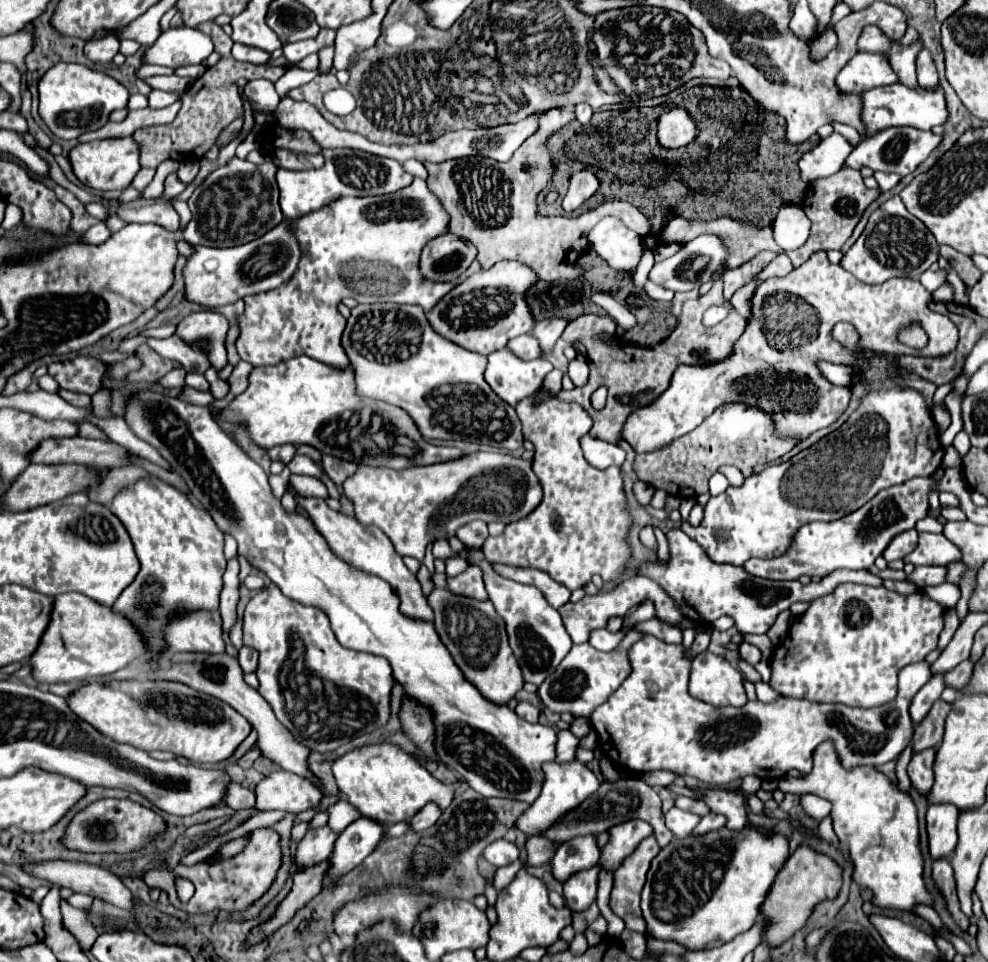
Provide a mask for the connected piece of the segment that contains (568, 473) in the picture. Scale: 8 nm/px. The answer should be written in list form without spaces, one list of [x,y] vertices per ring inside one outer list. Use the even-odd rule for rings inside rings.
[[[554,369],[542,385],[546,393],[544,401],[536,401],[536,395],[532,395],[532,397],[524,397],[514,407],[518,419],[522,421],[524,439],[534,443],[532,469],[542,483],[544,497],[530,515],[526,515],[524,519],[516,523],[506,525],[502,535],[488,537],[482,545],[482,551],[486,553],[486,559],[492,563],[540,569],[548,573],[556,583],[574,591],[590,583],[594,575],[600,575],[602,581],[616,581],[624,575],[624,569],[628,567],[628,561],[632,555],[632,549],[626,543],[626,537],[632,529],[632,515],[628,509],[620,467],[596,469],[584,459],[582,449],[580,449],[580,437],[592,429],[592,419],[580,405],[558,401],[556,395],[560,391],[560,381],[562,381],[562,373]]]

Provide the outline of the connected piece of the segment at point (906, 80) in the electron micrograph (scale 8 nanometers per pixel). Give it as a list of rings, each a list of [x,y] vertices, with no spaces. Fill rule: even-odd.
[[[922,43],[914,45],[914,49],[890,49],[890,61],[894,61],[894,71],[898,73],[900,81],[910,87],[918,85],[916,83],[916,69],[914,69],[918,49],[922,49]]]

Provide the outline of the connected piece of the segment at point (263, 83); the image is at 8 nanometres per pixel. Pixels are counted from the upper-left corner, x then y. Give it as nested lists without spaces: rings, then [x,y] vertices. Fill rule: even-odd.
[[[256,79],[256,81],[248,81],[248,85],[242,89],[242,93],[246,93],[246,97],[250,99],[250,109],[252,113],[270,113],[274,115],[278,103],[280,103],[280,97],[274,89],[274,85],[266,79]]]

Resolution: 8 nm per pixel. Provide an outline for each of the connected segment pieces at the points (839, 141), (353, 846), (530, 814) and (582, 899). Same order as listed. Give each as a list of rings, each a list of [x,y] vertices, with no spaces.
[[[832,133],[830,137],[822,139],[818,147],[805,153],[798,162],[802,181],[812,185],[818,179],[838,173],[850,151],[852,145],[840,133]]]
[[[360,817],[354,823],[350,823],[338,837],[334,845],[334,857],[330,857],[330,873],[328,879],[334,875],[344,875],[350,869],[358,867],[386,837],[384,825],[380,825],[374,819]]]
[[[570,761],[570,763],[544,763],[544,787],[540,797],[526,809],[526,813],[522,813],[522,817],[516,821],[516,827],[526,833],[526,835],[540,835],[542,829],[548,829],[550,823],[554,823],[558,817],[562,817],[562,813],[568,813],[570,809],[574,809],[574,805],[580,805],[590,793],[594,793],[594,789],[598,789],[600,781],[598,777],[580,761]]]
[[[594,865],[590,869],[570,875],[564,881],[564,897],[572,911],[584,911],[596,899],[598,873],[600,873],[600,867]]]

